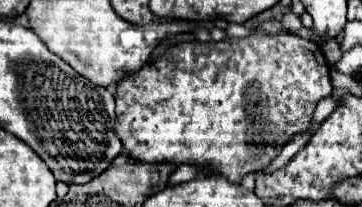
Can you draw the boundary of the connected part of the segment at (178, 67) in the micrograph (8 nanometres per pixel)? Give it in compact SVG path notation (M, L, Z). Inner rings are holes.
M255 31L245 39L179 43L155 61L143 65L137 73L129 73L119 81L115 93L115 133L123 151L135 161L209 165L207 169L213 169L213 175L221 175L229 183L241 183L245 175L263 171L287 141L309 131L317 103L331 93L329 65L321 45L311 39L289 33L265 35Z

